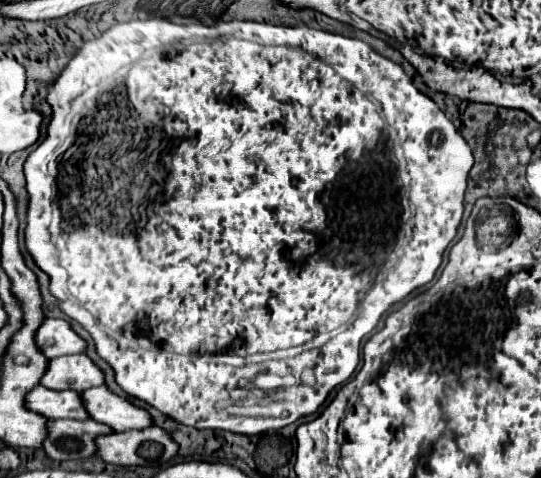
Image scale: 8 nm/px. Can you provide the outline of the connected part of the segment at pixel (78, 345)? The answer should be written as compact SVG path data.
M45 318L35 332L35 342L41 354L49 360L65 354L85 352L85 342L61 318Z

